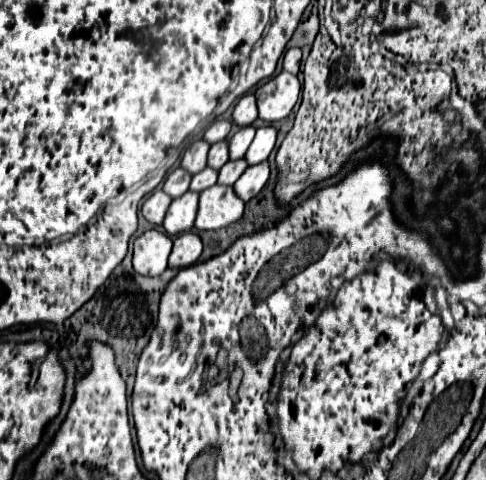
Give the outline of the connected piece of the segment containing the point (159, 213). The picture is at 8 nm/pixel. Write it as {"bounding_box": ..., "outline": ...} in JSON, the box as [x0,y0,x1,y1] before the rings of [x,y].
{"bounding_box":[142,189,172,227],"outline":[[[156,189],[156,191],[144,201],[144,205],[142,205],[142,215],[144,215],[152,225],[160,227],[162,221],[164,221],[166,211],[168,211],[168,207],[170,207],[170,203],[172,203],[172,199],[170,199],[162,189]]]}

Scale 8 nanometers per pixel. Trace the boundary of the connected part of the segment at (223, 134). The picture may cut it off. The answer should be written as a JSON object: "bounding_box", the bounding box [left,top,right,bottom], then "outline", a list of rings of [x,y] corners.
{"bounding_box":[204,119,232,145],"outline":[[[218,119],[218,121],[214,121],[214,123],[208,127],[208,131],[204,133],[204,139],[206,139],[210,145],[214,145],[214,143],[218,143],[218,141],[224,141],[224,139],[228,137],[228,133],[230,133],[230,127],[232,127],[230,121]]]}

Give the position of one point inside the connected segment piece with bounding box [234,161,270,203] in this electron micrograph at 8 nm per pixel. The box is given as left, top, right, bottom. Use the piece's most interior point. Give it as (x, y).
(254, 178)

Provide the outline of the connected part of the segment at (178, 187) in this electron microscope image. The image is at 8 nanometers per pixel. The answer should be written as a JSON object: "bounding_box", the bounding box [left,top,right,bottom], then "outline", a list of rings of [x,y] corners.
{"bounding_box":[162,169,190,199],"outline":[[[174,169],[170,175],[168,175],[168,179],[164,181],[164,185],[162,185],[162,189],[172,197],[172,199],[176,199],[176,197],[182,197],[186,191],[188,191],[188,185],[190,185],[190,173],[186,173],[184,169]]]}

